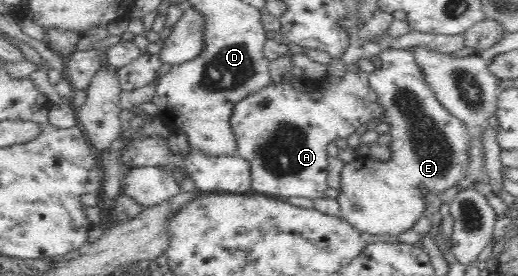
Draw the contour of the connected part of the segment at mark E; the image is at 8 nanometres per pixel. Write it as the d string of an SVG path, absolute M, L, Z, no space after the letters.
M383 48L378 55L381 66L368 74L370 87L378 93L378 101L384 107L386 123L391 127L392 140L389 144L392 155L388 162L365 164L352 162L345 164L340 174L340 188L335 193L340 205L339 216L354 226L361 233L368 232L372 236L400 236L402 232L410 230L419 218L426 212L426 200L424 196L428 192L440 194L463 183L468 189L472 180L466 177L466 168L470 165L469 156L470 135L468 127L460 117L454 116L436 97L432 87L426 83L426 75L418 61L414 59L414 53L398 48Z

